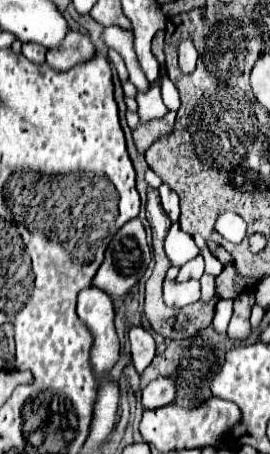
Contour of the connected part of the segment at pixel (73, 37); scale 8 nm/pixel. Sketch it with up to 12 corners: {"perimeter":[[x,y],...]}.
{"perimeter":[[69,31],[47,51],[47,65],[67,71],[89,61],[95,47],[85,33]]}

